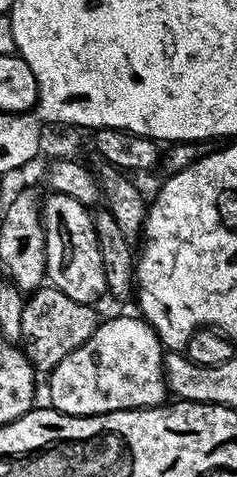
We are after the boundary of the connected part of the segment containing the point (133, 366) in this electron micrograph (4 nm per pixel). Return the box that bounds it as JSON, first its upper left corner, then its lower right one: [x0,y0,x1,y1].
[48,318,167,416]

